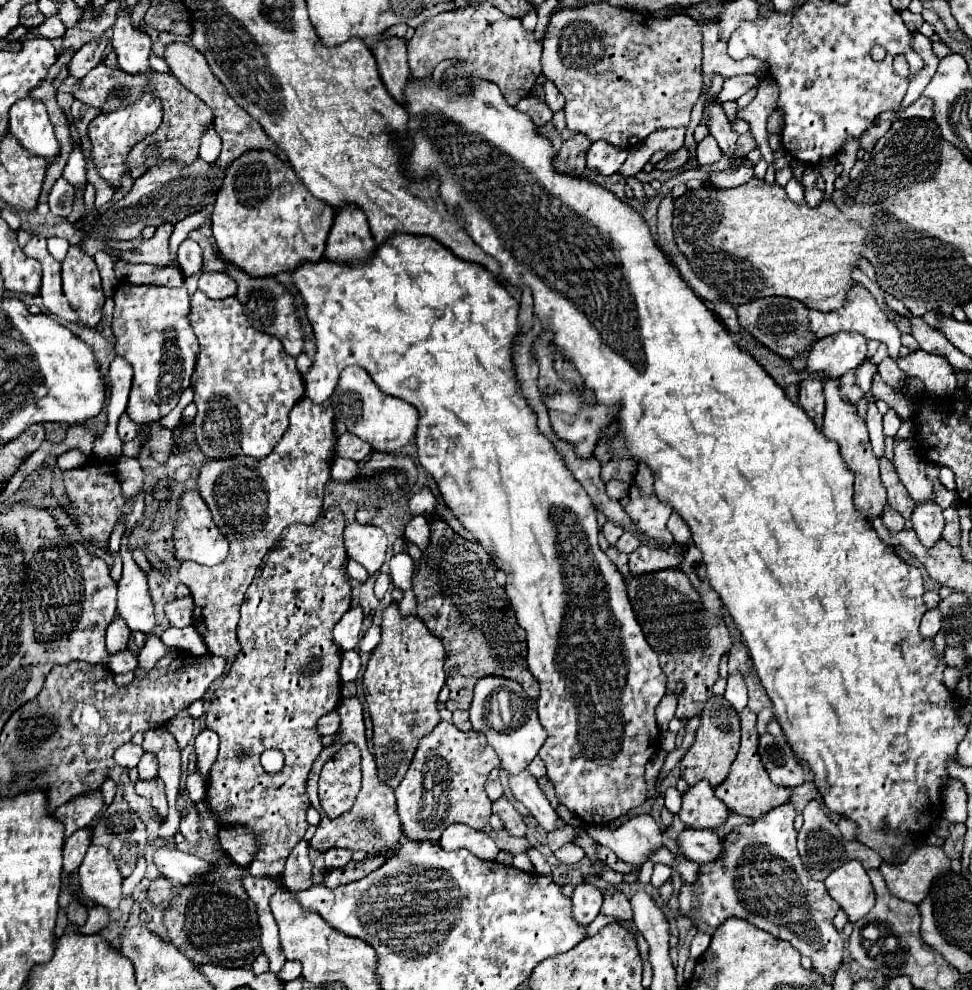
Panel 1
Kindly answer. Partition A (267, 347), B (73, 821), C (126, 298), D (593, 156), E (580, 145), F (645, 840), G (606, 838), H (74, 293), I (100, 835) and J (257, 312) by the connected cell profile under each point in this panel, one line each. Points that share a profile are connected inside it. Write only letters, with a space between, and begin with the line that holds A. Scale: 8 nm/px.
A
B
C
D
E
F G
H
I
J

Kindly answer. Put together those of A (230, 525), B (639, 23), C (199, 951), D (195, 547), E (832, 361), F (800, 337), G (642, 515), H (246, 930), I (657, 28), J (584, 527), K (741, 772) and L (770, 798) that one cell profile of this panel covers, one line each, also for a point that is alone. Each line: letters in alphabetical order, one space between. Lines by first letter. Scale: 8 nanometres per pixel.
A
B I
C H
D
E
F
G
J
K L

